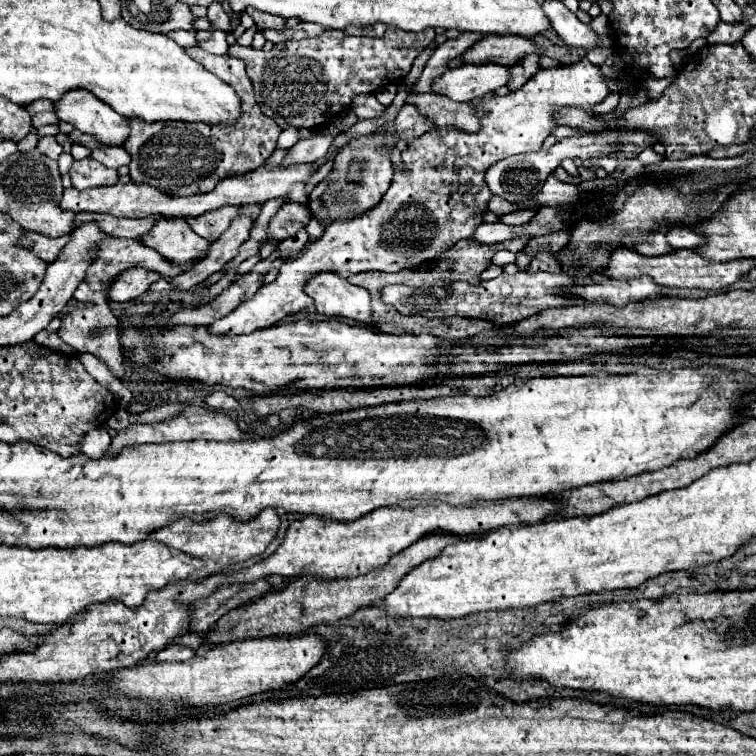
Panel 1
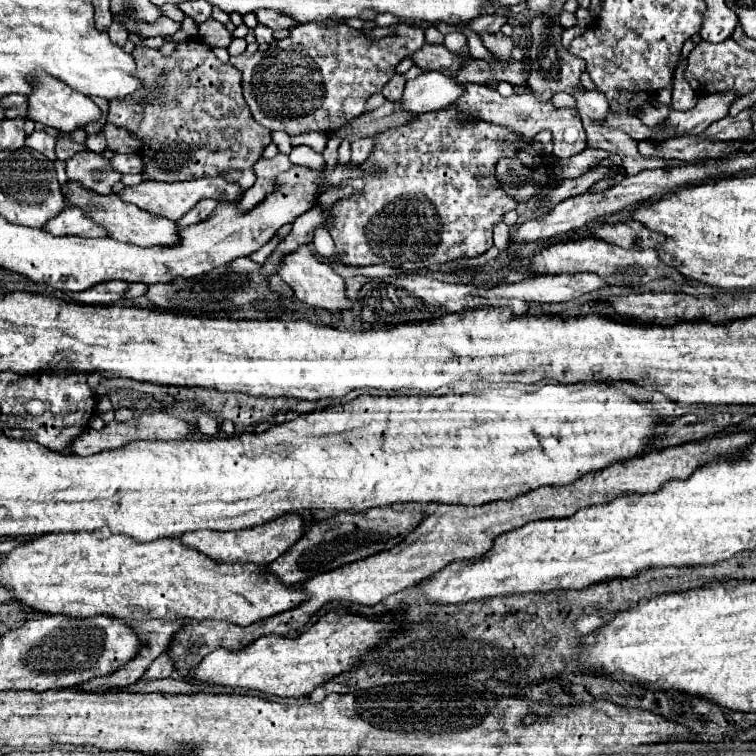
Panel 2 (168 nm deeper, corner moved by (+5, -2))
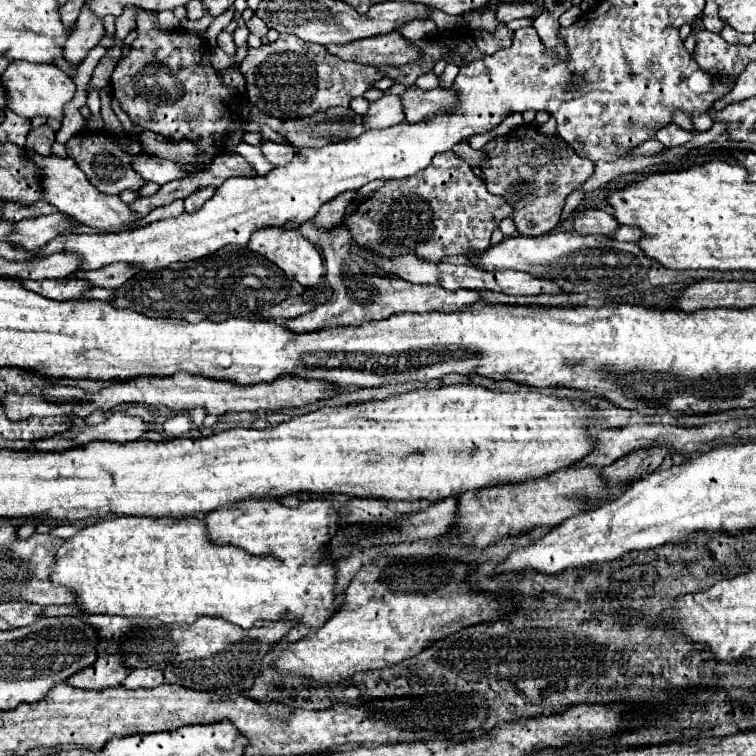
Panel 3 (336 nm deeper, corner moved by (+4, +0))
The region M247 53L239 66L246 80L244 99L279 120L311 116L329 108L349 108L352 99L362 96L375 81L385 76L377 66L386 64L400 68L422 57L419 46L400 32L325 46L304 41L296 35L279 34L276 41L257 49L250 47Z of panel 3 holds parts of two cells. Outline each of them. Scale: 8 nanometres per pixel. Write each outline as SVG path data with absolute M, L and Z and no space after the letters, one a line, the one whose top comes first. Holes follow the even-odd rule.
M400 32L376 35L343 45L325 45L325 48L328 53L343 61L361 63L364 66L386 64L400 68L400 65L411 64L411 61L422 57L419 46L404 38Z
M279 34L276 41L257 49L250 47L247 53L239 66L246 80L244 99L279 120L311 116L329 108L349 108L352 99L362 96L385 76L377 66L343 61L328 53L325 46L291 34Z

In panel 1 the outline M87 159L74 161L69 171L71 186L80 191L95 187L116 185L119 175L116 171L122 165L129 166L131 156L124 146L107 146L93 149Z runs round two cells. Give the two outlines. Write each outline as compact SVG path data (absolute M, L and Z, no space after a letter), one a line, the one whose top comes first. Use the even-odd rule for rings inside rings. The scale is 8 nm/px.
M107 146L100 149L93 149L91 152L91 156L96 161L108 168L118 169L122 165L129 166L129 163L131 163L131 156L126 152L124 146Z
M92 156L74 161L69 171L71 186L80 191L119 183L117 169L108 168Z

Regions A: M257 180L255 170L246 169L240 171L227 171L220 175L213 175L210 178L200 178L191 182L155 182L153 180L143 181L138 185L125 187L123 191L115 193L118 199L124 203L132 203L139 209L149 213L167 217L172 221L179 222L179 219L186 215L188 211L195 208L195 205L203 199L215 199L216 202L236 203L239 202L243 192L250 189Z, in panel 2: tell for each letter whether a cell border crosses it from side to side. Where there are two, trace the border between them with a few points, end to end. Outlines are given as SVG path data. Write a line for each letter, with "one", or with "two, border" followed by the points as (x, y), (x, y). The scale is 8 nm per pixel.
A: two, border (221, 174), (229, 180), (236, 182), (243, 190)

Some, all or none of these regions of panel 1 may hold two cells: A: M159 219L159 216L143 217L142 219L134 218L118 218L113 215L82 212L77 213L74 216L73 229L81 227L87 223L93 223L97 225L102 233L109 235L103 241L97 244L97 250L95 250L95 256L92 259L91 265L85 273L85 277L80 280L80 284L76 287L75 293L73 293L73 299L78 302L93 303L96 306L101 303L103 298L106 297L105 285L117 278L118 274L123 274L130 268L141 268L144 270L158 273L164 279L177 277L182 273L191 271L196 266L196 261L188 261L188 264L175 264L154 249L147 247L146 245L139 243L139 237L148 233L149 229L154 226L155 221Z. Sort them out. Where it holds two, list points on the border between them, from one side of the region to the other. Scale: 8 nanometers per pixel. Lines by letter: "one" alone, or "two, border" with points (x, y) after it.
A: two, border (109, 236), (124, 237), (138, 239)

